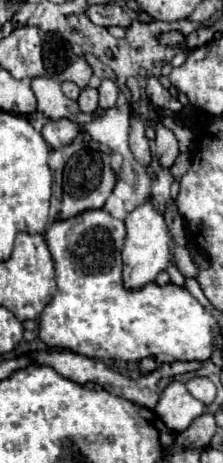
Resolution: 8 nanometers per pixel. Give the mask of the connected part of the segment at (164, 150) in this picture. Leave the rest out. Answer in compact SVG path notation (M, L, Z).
M148 121L150 127L156 129L156 157L162 167L172 167L172 163L178 157L178 141L170 129L166 129L158 121Z

